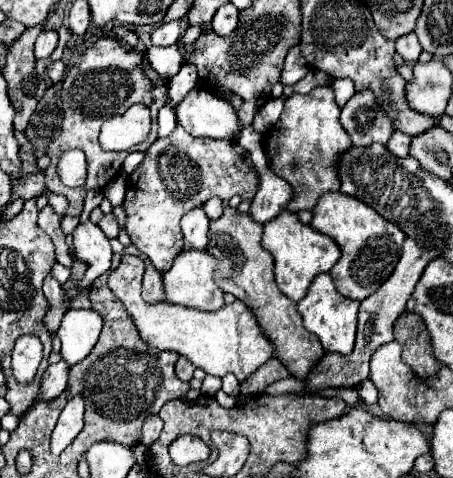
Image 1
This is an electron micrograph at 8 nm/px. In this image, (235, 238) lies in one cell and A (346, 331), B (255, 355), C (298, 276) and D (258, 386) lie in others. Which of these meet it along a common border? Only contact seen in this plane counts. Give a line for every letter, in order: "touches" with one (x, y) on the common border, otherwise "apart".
A: touches (307, 329)
B: touches (259, 325)
C: touches (273, 268)
D: touches (284, 365)

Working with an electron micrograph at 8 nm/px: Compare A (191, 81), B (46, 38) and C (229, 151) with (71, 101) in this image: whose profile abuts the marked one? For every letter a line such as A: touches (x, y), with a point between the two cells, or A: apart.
A: touches (167, 89)
B: apart
C: touches (150, 145)

